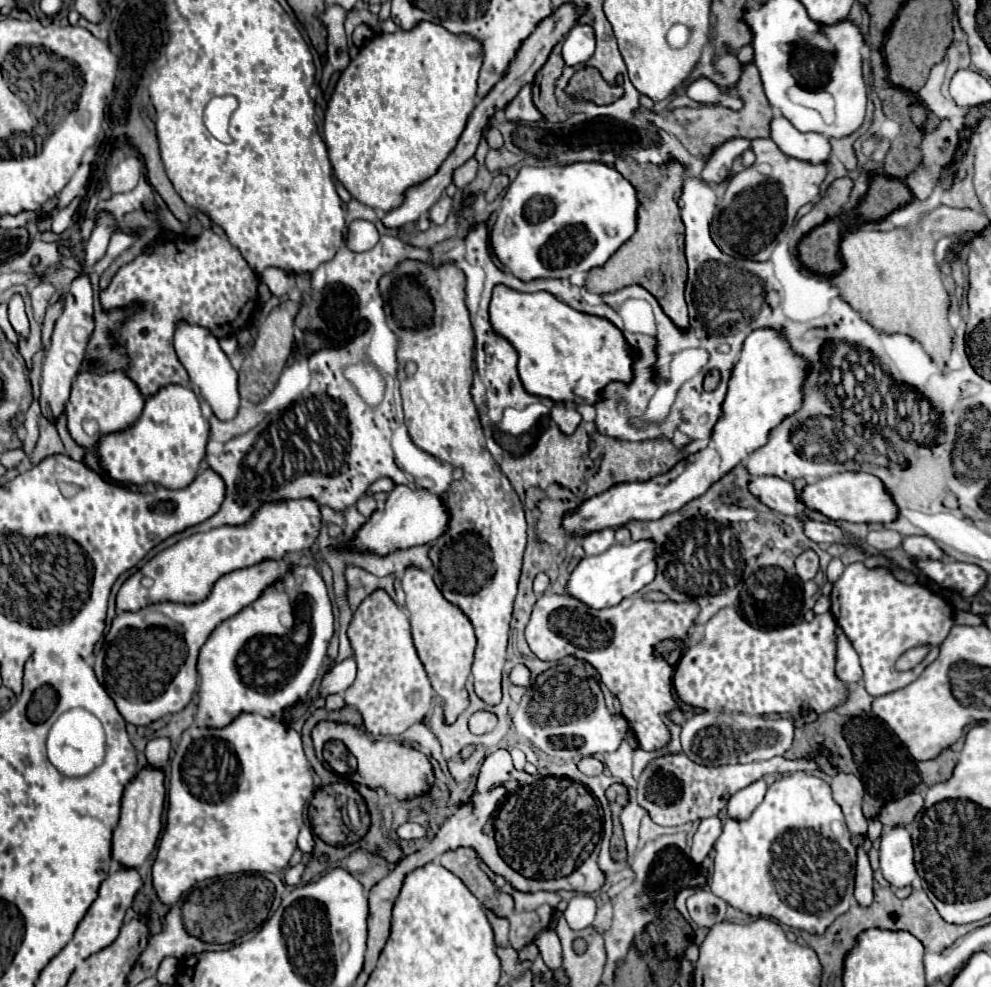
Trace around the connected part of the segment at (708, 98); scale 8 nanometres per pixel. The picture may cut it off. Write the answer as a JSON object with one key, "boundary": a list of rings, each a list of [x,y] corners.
{"boundary":[[[700,78],[696,82],[692,82],[686,90],[686,94],[696,100],[696,102],[702,102],[702,104],[722,104],[722,106],[728,106],[728,108],[742,108],[744,102],[736,96],[730,96],[730,94],[724,94],[714,82],[710,82],[708,78]]]}

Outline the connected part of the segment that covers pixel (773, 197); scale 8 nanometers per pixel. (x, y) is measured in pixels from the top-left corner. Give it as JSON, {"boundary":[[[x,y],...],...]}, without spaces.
{"boundary":[[[770,138],[752,140],[752,150],[756,154],[756,164],[770,164],[772,176],[764,178],[756,172],[754,166],[744,168],[734,174],[728,182],[728,190],[724,198],[716,206],[716,216],[710,226],[712,240],[716,246],[734,258],[746,258],[754,262],[766,262],[776,248],[776,244],[784,238],[784,234],[792,228],[796,212],[816,200],[820,196],[820,184],[826,176],[828,166],[810,164],[782,154],[782,150]]]}

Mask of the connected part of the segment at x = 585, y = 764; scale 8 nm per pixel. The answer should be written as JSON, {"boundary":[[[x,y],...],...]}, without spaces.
{"boundary":[[[588,756],[588,758],[582,758],[582,760],[578,762],[578,768],[580,768],[584,774],[588,774],[588,776],[596,776],[596,774],[600,774],[600,772],[604,770],[604,764],[602,764],[598,758]]]}

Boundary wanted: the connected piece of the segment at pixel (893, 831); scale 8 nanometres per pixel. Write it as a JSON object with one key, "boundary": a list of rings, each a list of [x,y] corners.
{"boundary":[[[884,828],[880,838],[880,870],[894,888],[911,886],[919,878],[912,840],[906,828]]]}

